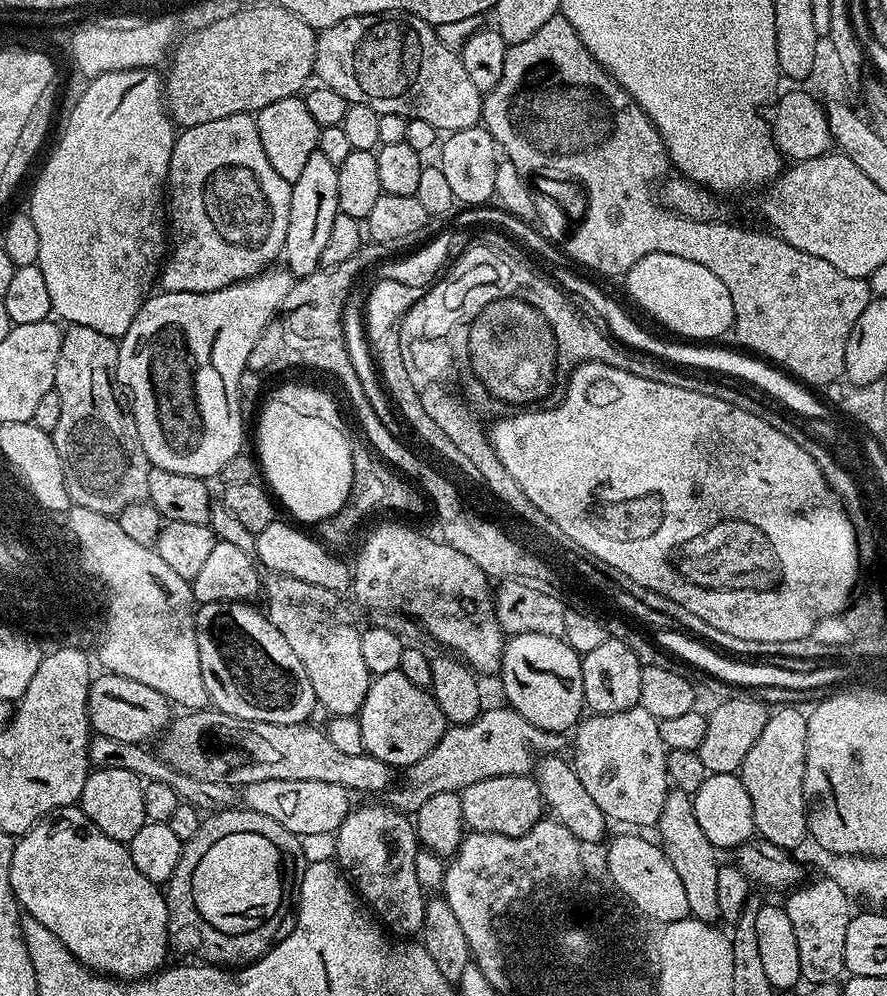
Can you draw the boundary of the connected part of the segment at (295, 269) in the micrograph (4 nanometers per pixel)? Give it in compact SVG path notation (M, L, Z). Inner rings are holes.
M317 151L310 154L302 175L291 181L291 185L290 223L286 226L282 264L293 277L299 278L314 274L314 270L320 267L322 250L326 247L332 223L341 212L338 206L338 166Z

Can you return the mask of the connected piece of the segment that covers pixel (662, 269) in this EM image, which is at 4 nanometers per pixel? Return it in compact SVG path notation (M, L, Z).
M651 252L646 258L638 258L626 273L628 292L632 300L644 312L649 312L664 328L669 328L680 338L692 342L712 342L715 336L733 327L736 315L730 290L726 290L718 274L710 274L706 266L690 258L678 258L678 254Z

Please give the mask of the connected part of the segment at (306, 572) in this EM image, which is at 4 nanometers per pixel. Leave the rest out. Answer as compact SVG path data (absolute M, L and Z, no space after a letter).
M277 518L266 526L266 530L255 533L257 554L255 559L269 572L280 572L291 578L302 579L311 585L322 586L323 589L344 594L352 587L352 568L344 560L339 560L337 554L327 544L321 542L315 535L307 536L295 528L295 523L287 524L283 518Z

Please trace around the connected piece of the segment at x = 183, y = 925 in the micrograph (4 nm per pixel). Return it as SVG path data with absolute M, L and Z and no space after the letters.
M229 806L213 811L201 819L196 833L181 843L178 862L174 865L174 871L170 874L170 878L162 886L166 902L166 930L168 931L169 949L175 955L176 952L180 955L177 957L187 958L197 964L212 964L215 968L229 970L244 968L247 964L253 964L255 960L262 958L273 948L277 940L291 934L296 925L295 915L291 914L286 917L275 915L262 926L249 932L226 934L222 930L210 926L210 922L206 922L206 918L202 918L192 893L192 875L198 862L202 862L202 854L206 854L206 850L210 850L210 846L214 846L214 842L218 842L218 838L226 838L228 832L276 834L281 831L278 822L274 822L274 818L270 818L267 814L258 814L258 810L247 806L236 807Z

